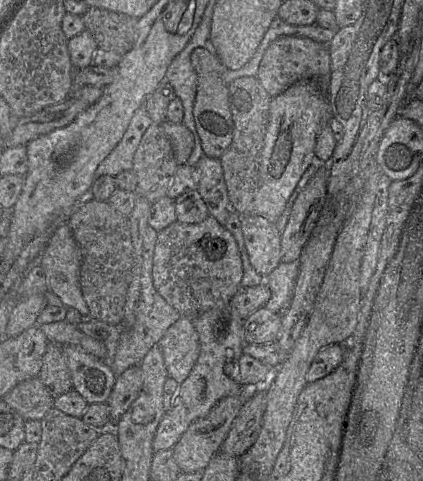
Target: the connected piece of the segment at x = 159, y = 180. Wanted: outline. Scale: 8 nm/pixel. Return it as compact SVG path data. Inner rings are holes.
M150 125L142 136L133 158L132 171L137 180L135 193L145 197L151 204L165 196L178 169L171 142L160 125Z

